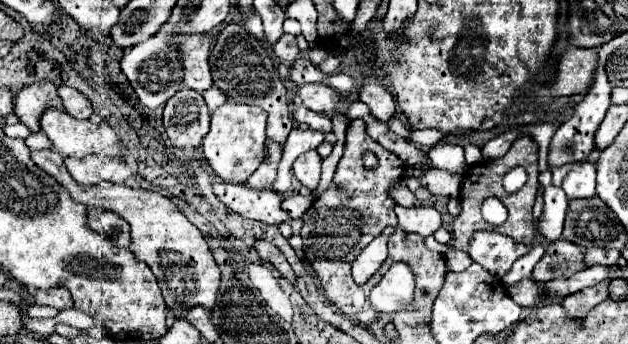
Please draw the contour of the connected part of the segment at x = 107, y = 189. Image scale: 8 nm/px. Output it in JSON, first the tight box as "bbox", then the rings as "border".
{"bbox":[31,148,219,316],"border":[[[49,148],[49,150],[35,150],[31,152],[31,160],[45,170],[49,176],[53,176],[75,202],[87,202],[85,206],[97,206],[111,210],[115,214],[121,214],[131,226],[131,246],[129,250],[135,254],[137,260],[149,264],[151,272],[155,274],[159,288],[163,292],[163,298],[169,308],[173,308],[173,316],[183,316],[187,308],[193,308],[197,304],[213,308],[217,290],[219,290],[219,266],[213,260],[213,254],[199,232],[197,226],[193,226],[185,214],[167,198],[151,190],[143,188],[131,188],[125,184],[113,184],[113,182],[101,182],[93,186],[81,186],[77,184],[65,164],[63,156]]]}

